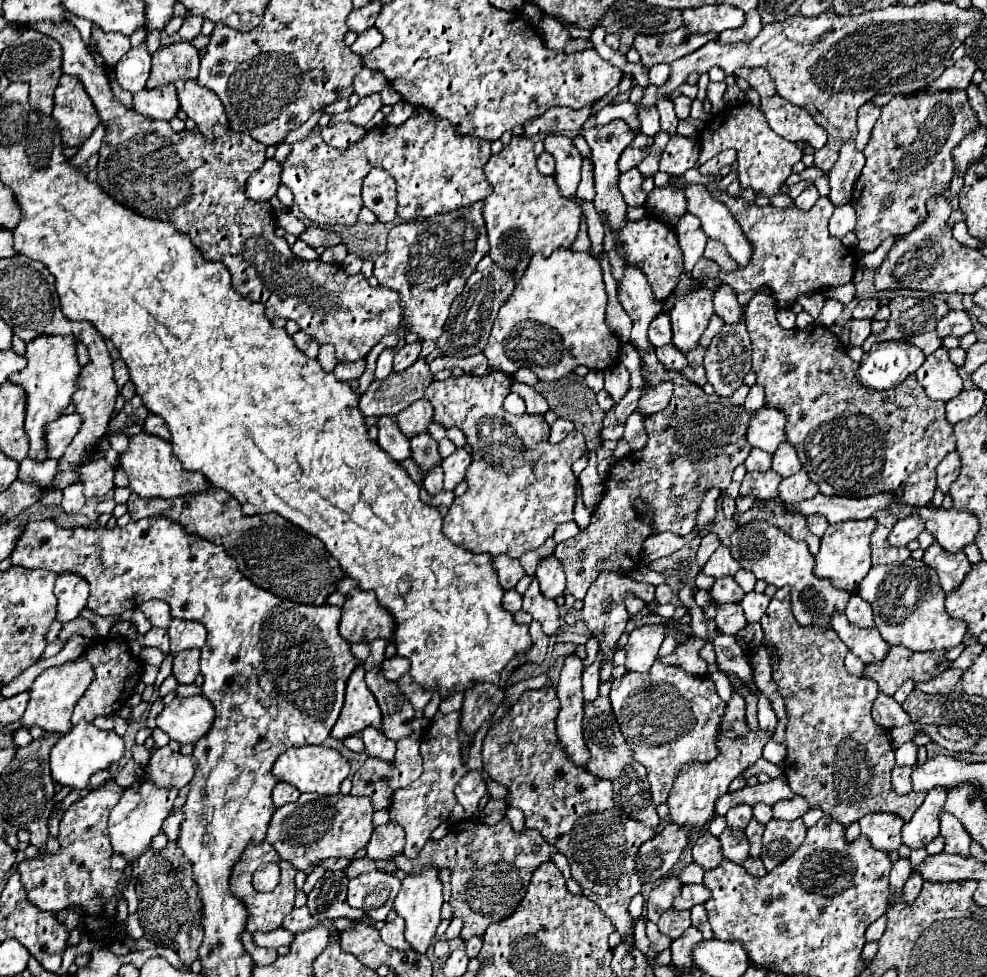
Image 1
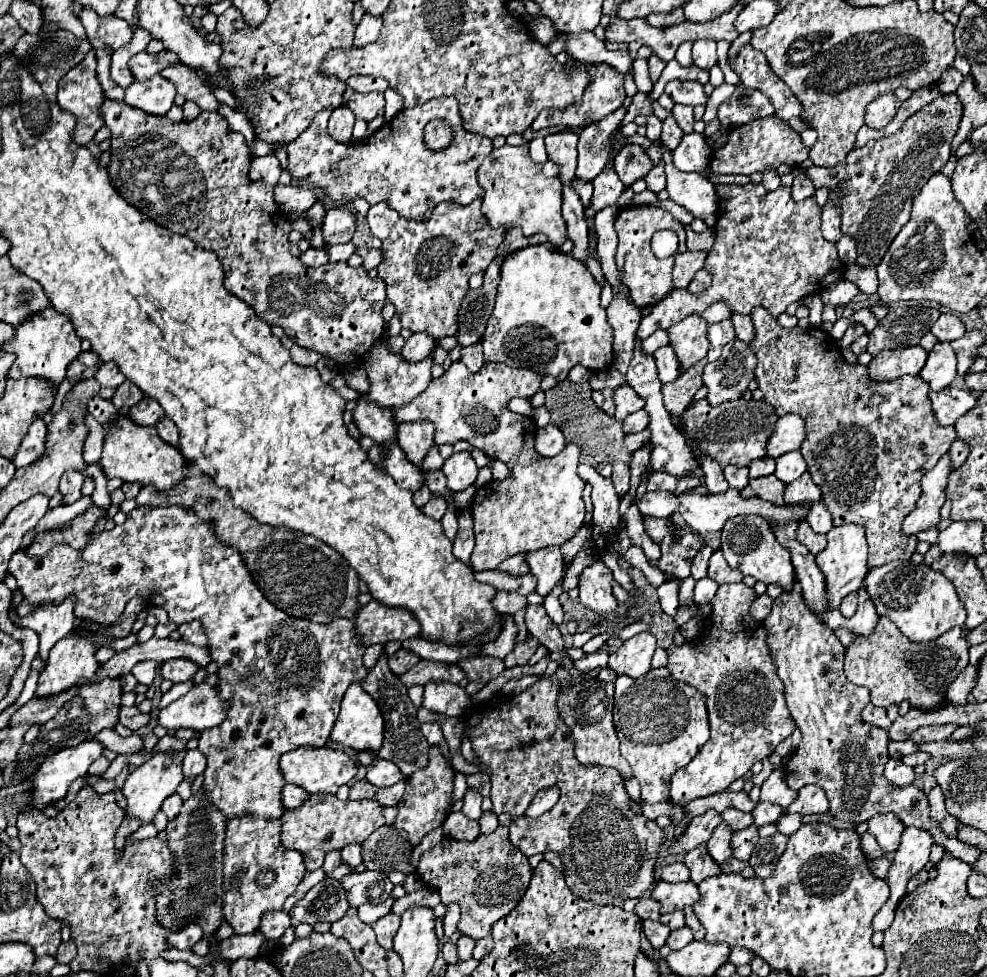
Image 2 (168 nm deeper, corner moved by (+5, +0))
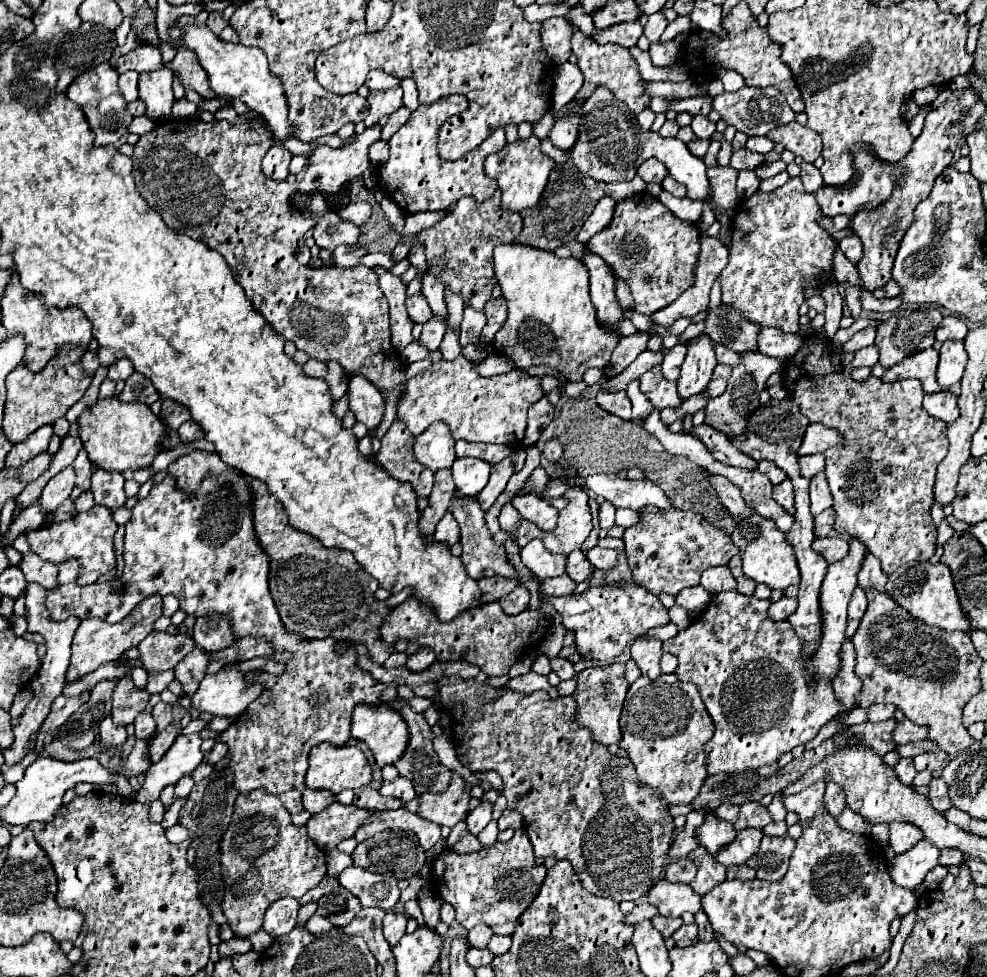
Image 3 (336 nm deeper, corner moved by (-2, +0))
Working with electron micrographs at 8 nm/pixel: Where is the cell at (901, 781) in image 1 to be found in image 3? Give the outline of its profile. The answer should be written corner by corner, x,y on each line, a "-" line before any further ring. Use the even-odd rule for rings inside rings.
910,758
898,760
898,764
894,766
894,770
896,770
896,776
900,778
902,784
906,784
906,786
912,784
912,780
914,780
914,776
916,776
916,768
914,768
914,764
912,764

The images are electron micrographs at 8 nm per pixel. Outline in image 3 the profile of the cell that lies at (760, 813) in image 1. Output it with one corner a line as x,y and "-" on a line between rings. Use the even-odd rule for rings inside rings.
774,796
774,800
770,802
770,806
768,806
768,810
770,810
770,814
772,814
772,820
784,820
784,816
786,816
786,808
784,808
784,804
782,804
782,796

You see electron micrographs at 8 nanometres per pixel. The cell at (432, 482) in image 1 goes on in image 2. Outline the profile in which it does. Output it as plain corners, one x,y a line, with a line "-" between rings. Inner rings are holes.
433,494
431,500
423,506
423,514
431,516
433,520
441,520
445,510
447,510
447,500
443,496
437,496
437,494

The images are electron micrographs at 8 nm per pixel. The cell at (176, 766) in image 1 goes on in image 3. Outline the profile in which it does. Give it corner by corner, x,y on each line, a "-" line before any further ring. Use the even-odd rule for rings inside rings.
218,740
218,742
214,744
214,748
204,756
204,760
206,760
206,762
210,762
210,764
216,764
218,760
222,760
222,758
226,756
226,752
228,752
228,746
226,746
224,742
220,742
220,740

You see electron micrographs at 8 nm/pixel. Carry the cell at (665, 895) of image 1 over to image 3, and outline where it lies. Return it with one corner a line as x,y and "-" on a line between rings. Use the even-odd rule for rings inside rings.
642,902
642,904
636,904
632,912
624,914
622,922
626,922
626,924
638,924
638,922
642,922
642,920
650,920
650,918
654,918
656,914
658,914
658,910
656,910
652,904

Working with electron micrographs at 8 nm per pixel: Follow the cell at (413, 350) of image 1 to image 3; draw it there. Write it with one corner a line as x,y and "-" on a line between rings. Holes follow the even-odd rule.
440,318
438,320
430,320
424,324
424,330
422,330
422,336
420,336
420,344
424,344
428,350
438,350
442,338
444,338
444,332
446,332
446,322
442,322

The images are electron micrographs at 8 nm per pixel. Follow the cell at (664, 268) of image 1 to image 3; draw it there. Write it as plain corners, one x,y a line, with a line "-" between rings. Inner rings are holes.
638,192
616,204
612,222
594,234
586,248
598,254
616,278
622,278
636,300
636,312
652,316
672,304
694,284
696,262
700,256
700,230
692,222
676,218
658,198

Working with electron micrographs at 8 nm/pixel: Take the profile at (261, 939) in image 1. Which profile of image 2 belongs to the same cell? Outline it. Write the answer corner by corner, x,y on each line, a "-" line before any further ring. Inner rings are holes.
261,932
253,934
235,934
229,940
221,942
221,956
229,960
239,960
239,958
257,958
261,946
267,942
267,938

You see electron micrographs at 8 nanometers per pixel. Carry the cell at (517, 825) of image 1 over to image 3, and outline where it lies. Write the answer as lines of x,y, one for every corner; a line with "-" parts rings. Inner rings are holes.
506,808
506,810
502,812
502,816
498,818
498,828
500,828
500,830
506,830
506,828
518,830
518,828
522,828
522,814
516,812
516,810

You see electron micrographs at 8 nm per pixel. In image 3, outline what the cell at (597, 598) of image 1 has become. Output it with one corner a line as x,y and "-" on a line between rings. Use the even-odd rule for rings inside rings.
574,550
572,554
568,554
566,560
566,574
574,580
574,582
582,582
586,578
590,578
594,572
592,564
588,562
588,558
584,556
582,550

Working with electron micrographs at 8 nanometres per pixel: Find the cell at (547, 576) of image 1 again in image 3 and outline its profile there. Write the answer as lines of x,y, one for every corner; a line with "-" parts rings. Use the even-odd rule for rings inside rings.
536,538
534,542
528,542
526,546
522,546
520,556
522,556
522,564
526,568
530,568
538,580
556,578
556,576
564,574
566,556
548,552
540,538

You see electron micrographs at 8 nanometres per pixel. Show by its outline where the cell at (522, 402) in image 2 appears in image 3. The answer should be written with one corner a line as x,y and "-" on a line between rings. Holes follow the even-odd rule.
540,398
536,404
532,404
530,410
528,410
526,436
522,440
522,446
518,446
516,450
522,450
524,446
530,446
530,444
538,442
542,430
550,424
552,418
554,418
554,406
548,402
548,398

